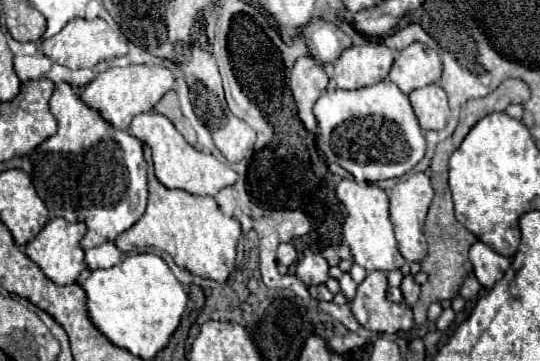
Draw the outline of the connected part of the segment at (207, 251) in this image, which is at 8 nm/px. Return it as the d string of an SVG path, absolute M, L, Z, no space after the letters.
M152 165L148 167L148 191L150 197L146 213L128 231L118 235L114 241L116 247L123 253L134 253L134 249L140 251L146 247L166 251L178 267L190 271L192 275L224 283L234 271L240 223L234 217L226 217L212 197L196 197L180 189L164 187L156 179Z

